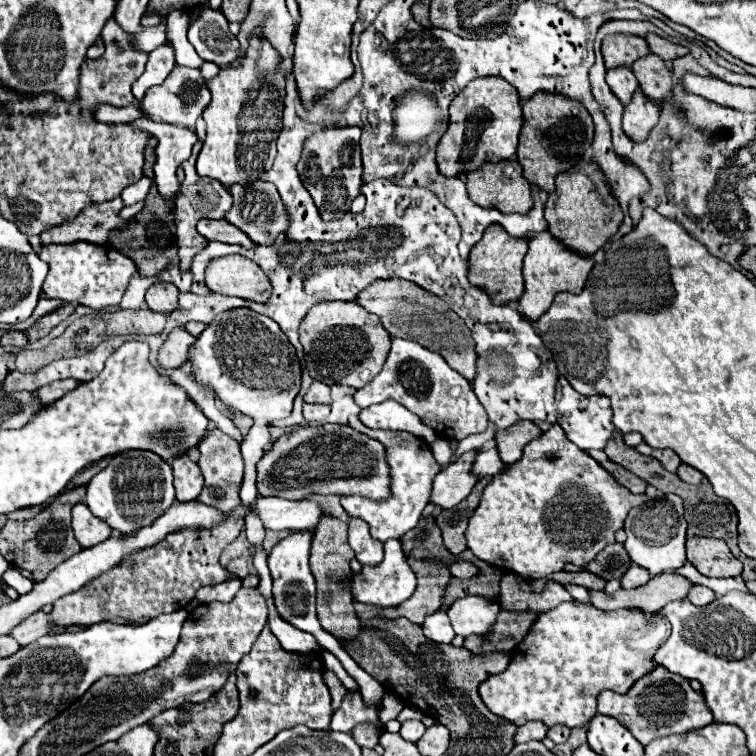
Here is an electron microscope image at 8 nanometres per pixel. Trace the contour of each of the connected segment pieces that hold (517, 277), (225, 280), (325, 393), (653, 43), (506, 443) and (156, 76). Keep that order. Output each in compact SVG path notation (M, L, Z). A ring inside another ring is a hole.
M492 224L486 228L482 240L470 250L470 282L486 288L492 302L504 304L510 300L518 300L524 290L522 278L522 260L528 252L528 238L514 238L500 228L500 224Z
M240 254L212 258L206 268L206 284L212 292L254 302L266 302L272 290L260 266Z
M314 380L312 386L308 388L306 396L304 396L304 402L314 402L314 404L330 404L332 398L330 398L330 386L326 386L324 382L318 382Z
M648 34L646 36L646 42L650 46L650 52L660 56L662 60L674 60L674 58L680 58L680 56L686 56L690 50L686 46L680 46L680 44L672 44L668 42L666 38L660 38L658 34Z
M520 420L512 428L496 432L498 452L500 452L502 462L508 466L514 464L522 456L522 450L526 448L526 444L536 440L540 434L542 434L542 430L528 420Z
M162 44L150 52L148 64L144 74L134 82L132 86L132 94L140 100L144 96L144 92L156 84L160 84L162 80L166 80L166 76L172 72L172 68L176 66L176 54L174 48L170 44Z

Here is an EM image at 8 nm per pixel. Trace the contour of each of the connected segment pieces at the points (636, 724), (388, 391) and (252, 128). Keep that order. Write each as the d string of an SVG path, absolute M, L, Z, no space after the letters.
M660 666L654 668L650 674L642 676L626 694L616 694L610 690L600 692L598 712L616 718L622 726L626 726L632 732L632 736L642 746L648 746L652 740L662 736L684 734L690 730L704 728L712 722L712 714L704 704L704 696L692 690L686 678L676 676L674 672L668 672Z
M392 338L392 348L384 368L374 376L372 382L354 392L354 402L360 408L368 408L384 400L396 400L406 406L410 412L420 416L420 420L428 424L440 438L462 440L470 434L484 432L488 424L486 410L478 402L470 380L450 368L440 354L420 346L414 340Z
M260 28L248 38L248 50L240 66L222 68L208 82L212 100L204 110L206 140L196 160L200 176L216 178L226 188L240 182L250 184L270 170L276 156L276 138L282 130L286 70L280 68L280 54L260 34Z

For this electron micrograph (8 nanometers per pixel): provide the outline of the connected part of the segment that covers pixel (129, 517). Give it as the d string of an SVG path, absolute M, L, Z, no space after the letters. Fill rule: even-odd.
M128 450L114 456L110 464L88 482L86 504L94 516L110 524L118 534L132 534L152 524L166 508L174 504L172 466L148 450Z

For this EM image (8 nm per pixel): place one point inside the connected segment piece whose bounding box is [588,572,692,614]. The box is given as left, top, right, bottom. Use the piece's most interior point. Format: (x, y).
(667, 587)

